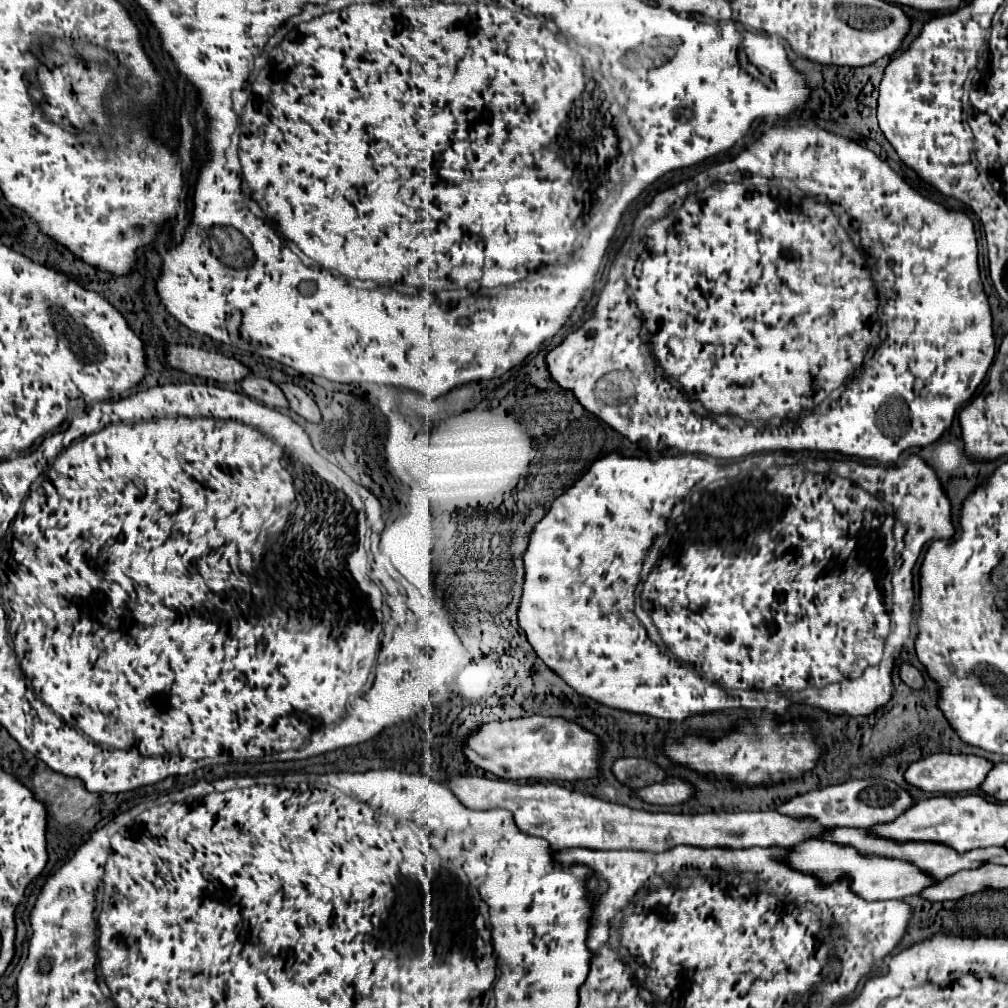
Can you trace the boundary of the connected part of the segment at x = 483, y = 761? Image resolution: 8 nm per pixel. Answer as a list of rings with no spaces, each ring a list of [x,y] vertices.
[[[532,715],[524,719],[492,721],[478,725],[464,743],[464,755],[476,767],[502,779],[550,779],[574,781],[598,773],[598,739],[574,721]]]

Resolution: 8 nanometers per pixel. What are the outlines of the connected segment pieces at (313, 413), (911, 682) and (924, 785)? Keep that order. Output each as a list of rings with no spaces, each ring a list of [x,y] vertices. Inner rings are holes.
[[[278,383],[278,387],[282,389],[284,397],[288,399],[288,405],[290,405],[292,411],[302,415],[306,421],[320,423],[318,405],[314,403],[314,399],[308,393],[304,393],[298,385],[292,385],[292,383]]]
[[[902,663],[902,665],[900,665],[900,679],[902,679],[908,687],[912,687],[912,689],[922,689],[922,687],[924,687],[922,673],[920,673],[916,667],[908,665],[908,663]]]
[[[938,753],[938,755],[930,755],[926,759],[920,759],[916,763],[912,763],[906,773],[904,773],[904,781],[924,793],[930,795],[950,795],[950,793],[966,793],[966,791],[974,791],[980,787],[980,783],[984,781],[984,777],[988,775],[988,769],[992,769],[992,763],[976,757],[976,755],[950,755],[950,753]]]

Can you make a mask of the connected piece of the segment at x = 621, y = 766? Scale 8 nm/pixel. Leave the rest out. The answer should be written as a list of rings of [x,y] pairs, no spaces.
[[[634,757],[614,761],[612,773],[622,785],[628,785],[632,789],[646,787],[650,783],[660,783],[666,777],[666,773],[656,763],[648,759],[634,759]]]

